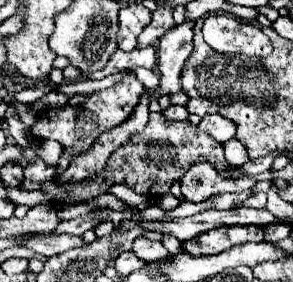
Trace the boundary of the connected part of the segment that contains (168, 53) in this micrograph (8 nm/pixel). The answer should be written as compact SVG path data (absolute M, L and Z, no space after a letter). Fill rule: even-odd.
M185 20L183 24L173 26L159 40L159 46L157 46L157 68L161 72L161 86L159 86L159 92L149 90L151 98L159 98L163 94L182 91L179 76L181 76L181 68L183 68L185 60L189 58L189 54L193 50L193 44L191 44L193 26L195 26L195 22Z

